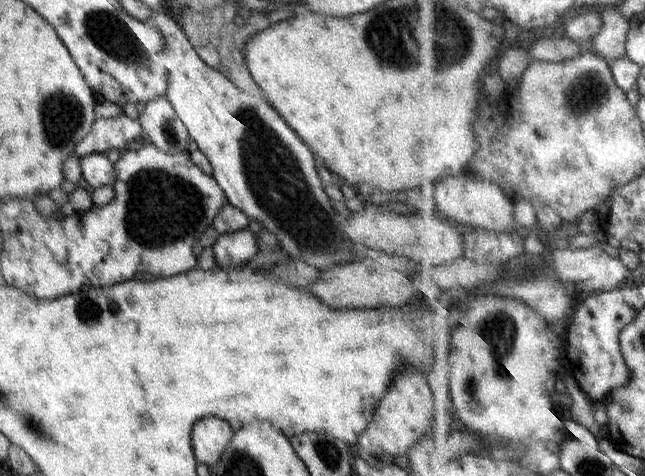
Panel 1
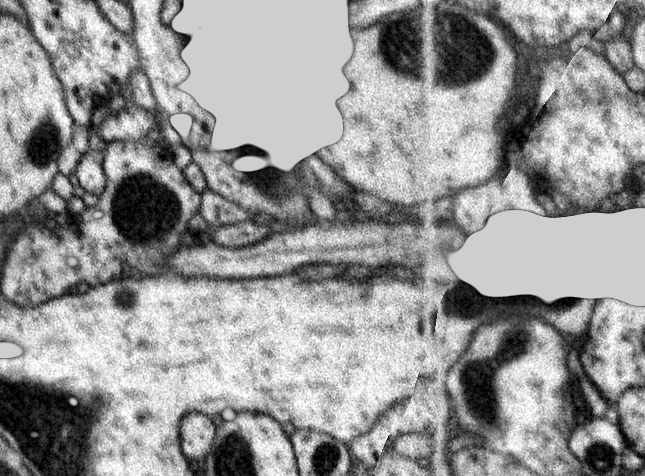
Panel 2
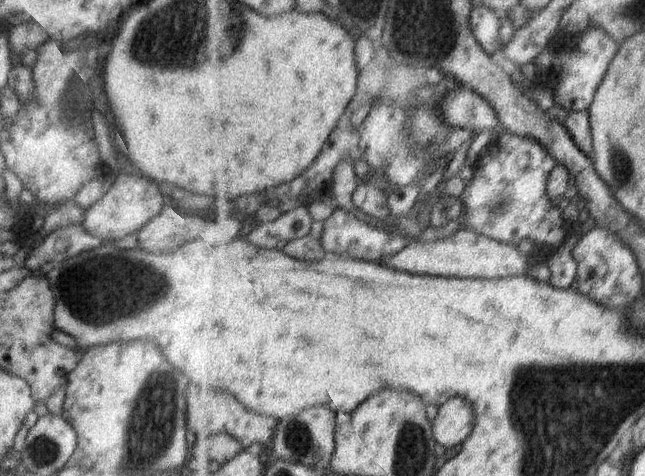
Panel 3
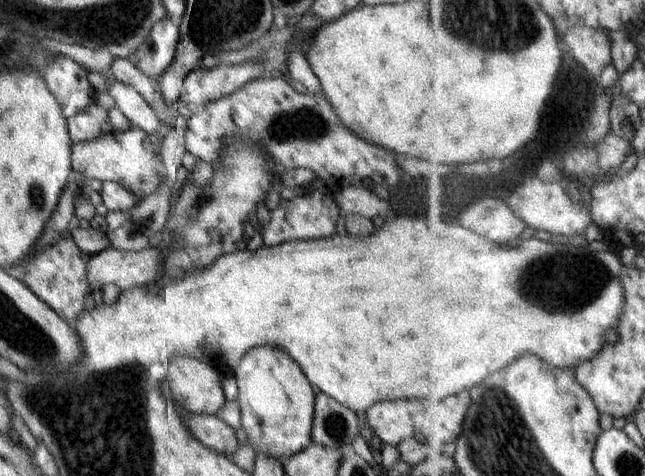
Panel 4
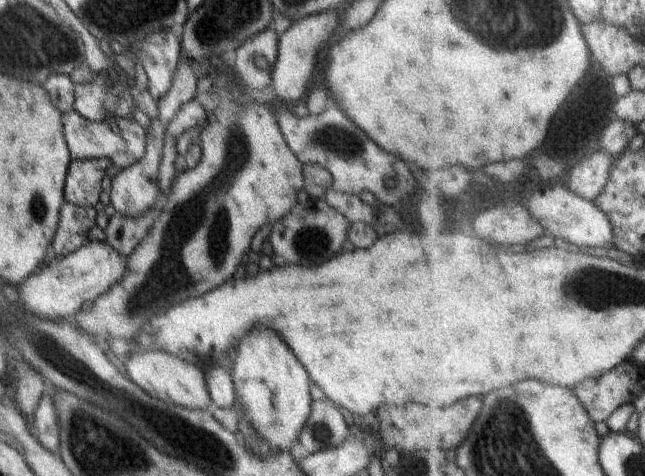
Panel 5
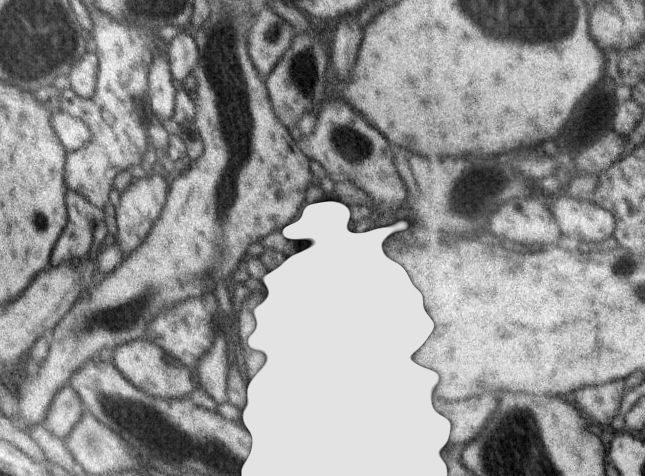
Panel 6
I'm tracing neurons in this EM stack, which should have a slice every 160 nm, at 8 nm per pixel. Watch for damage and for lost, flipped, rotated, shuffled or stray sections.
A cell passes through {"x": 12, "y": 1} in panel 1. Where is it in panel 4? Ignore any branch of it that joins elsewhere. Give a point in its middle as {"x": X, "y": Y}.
{"x": 0, "y": 153}

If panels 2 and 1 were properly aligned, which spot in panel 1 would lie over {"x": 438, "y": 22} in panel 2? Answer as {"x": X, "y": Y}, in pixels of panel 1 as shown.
{"x": 436, "y": 5}

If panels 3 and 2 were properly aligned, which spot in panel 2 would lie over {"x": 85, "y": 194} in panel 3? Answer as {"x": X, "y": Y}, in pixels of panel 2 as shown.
{"x": 562, "y": 185}

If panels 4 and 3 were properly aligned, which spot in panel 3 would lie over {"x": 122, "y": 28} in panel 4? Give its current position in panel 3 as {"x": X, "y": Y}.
{"x": 531, "y": 26}

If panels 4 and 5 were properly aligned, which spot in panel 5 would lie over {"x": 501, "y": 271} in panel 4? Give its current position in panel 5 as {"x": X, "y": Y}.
{"x": 503, "y": 280}

